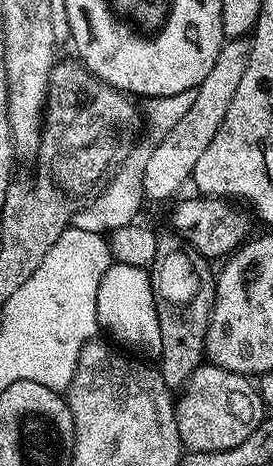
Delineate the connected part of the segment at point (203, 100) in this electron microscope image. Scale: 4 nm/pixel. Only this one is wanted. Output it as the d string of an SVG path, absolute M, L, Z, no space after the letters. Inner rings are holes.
M230 39L223 44L216 55L216 63L212 63L212 71L195 89L196 100L184 117L172 127L162 141L148 155L146 164L140 170L142 177L141 192L150 201L166 201L182 184L191 180L196 159L204 155L204 147L212 143L216 131L220 131L220 123L224 123L224 115L228 115L228 103L236 95L236 87L240 87L240 79L244 79L244 71L250 54L249 44L242 39Z

